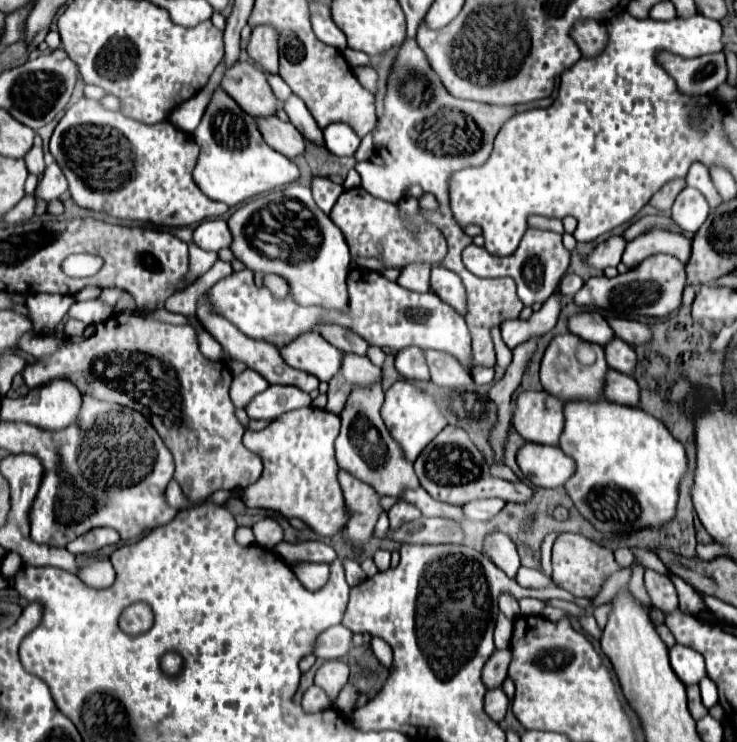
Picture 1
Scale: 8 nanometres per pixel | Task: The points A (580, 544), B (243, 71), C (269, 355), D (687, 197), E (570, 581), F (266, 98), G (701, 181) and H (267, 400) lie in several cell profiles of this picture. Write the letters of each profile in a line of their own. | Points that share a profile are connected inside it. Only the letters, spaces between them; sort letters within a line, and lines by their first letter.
A E
B F
C
D
G
H

